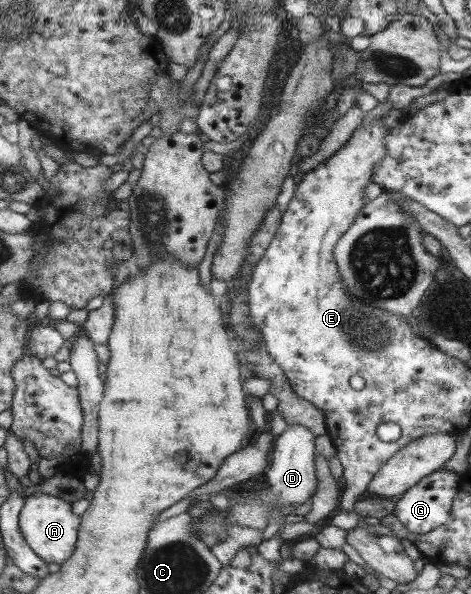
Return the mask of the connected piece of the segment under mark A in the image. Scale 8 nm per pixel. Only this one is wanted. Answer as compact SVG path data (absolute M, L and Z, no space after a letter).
M36 493L25 497L20 515L20 530L30 549L48 563L60 566L73 555L77 545L78 517L70 511L70 505L58 497Z

